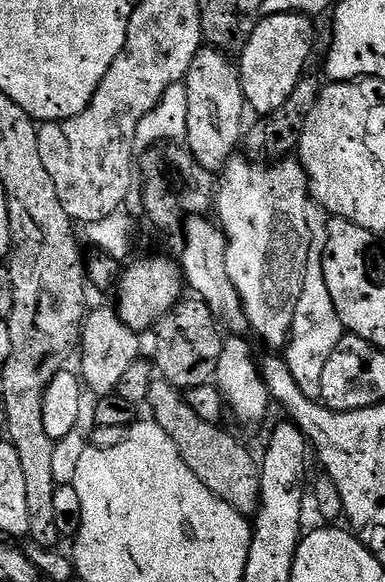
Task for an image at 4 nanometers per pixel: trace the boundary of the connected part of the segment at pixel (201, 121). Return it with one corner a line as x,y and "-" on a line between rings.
201,47
190,63
190,71
183,79
186,87
186,135
184,141
194,159
207,173
223,174
232,153
242,141
246,129
244,111
246,102
240,82
237,62
228,58
227,52
211,47

